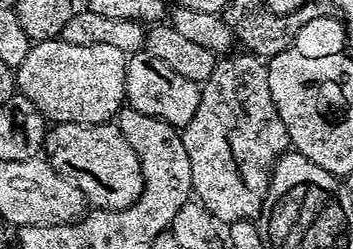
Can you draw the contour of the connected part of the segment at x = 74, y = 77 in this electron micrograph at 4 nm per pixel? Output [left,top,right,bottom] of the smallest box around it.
[16,38,127,124]

